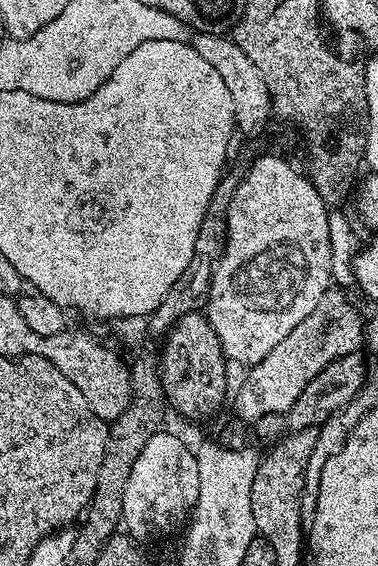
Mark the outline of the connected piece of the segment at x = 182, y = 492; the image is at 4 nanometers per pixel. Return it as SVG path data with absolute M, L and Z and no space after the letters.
M158 432L147 440L127 488L123 492L122 523L134 539L153 538L156 534L169 534L190 521L193 509L199 500L199 464L197 455L177 434Z

